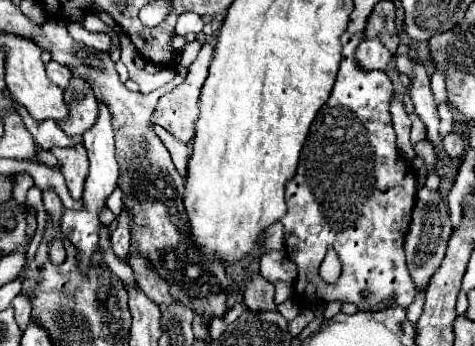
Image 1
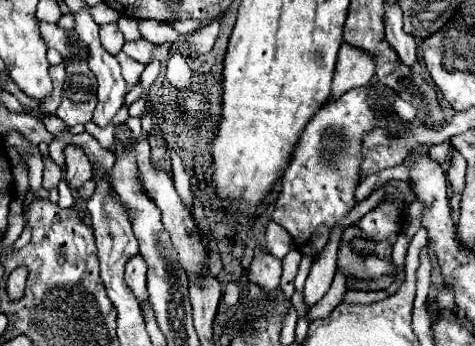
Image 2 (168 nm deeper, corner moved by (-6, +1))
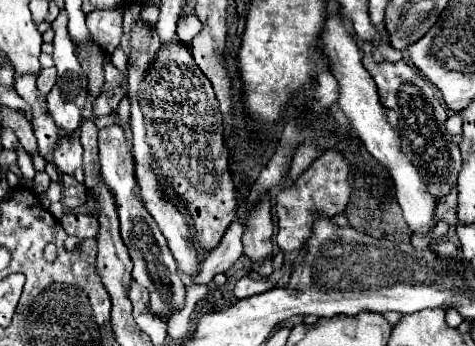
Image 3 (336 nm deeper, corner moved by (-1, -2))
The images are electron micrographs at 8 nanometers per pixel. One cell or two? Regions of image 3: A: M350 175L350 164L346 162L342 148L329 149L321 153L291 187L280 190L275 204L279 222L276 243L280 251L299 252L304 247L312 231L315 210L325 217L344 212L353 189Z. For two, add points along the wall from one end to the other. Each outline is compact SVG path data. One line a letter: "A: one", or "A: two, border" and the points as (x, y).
A: one

